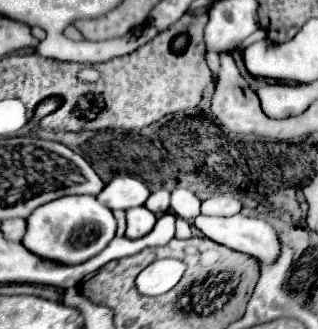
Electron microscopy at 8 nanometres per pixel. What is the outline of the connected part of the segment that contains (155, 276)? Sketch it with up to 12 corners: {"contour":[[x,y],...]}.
{"contour":[[154,260],[136,278],[140,294],[160,296],[181,279],[186,265]]}

